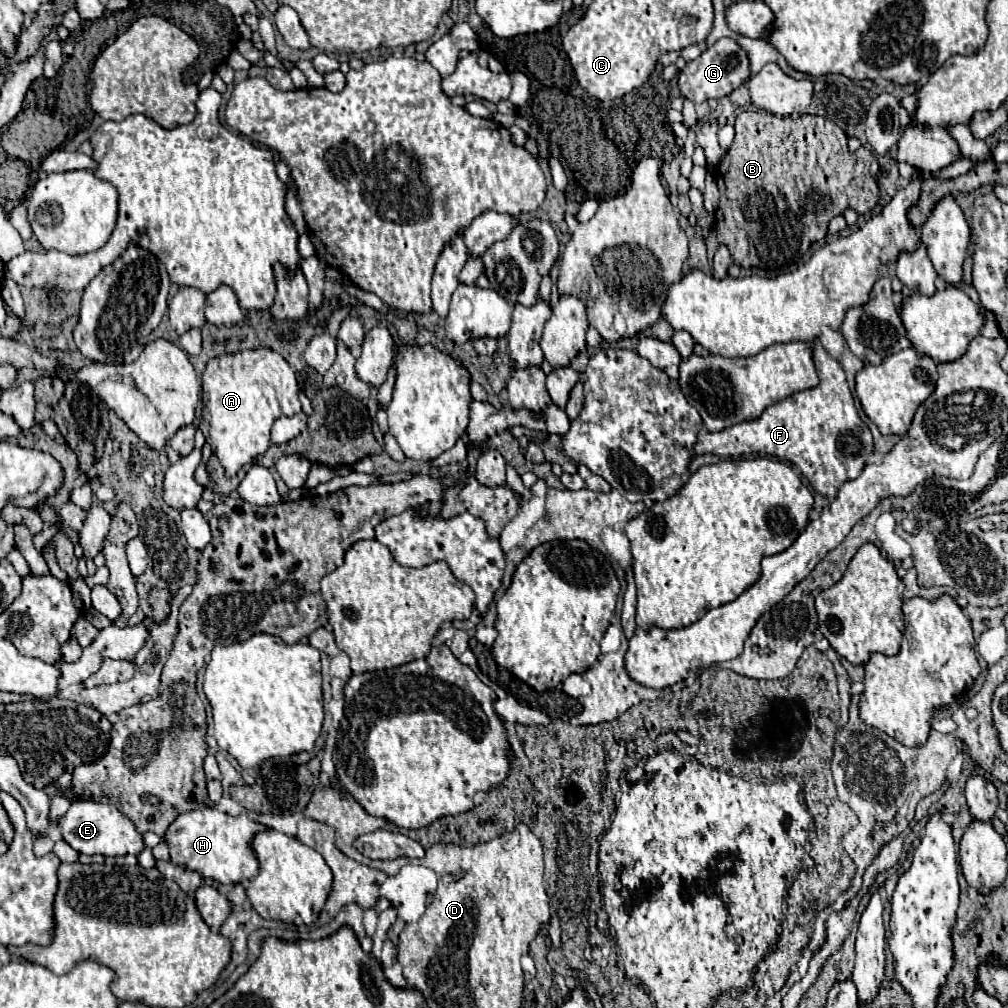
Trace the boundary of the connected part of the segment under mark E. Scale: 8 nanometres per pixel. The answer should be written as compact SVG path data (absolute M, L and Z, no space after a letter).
M75 799L69 807L69 811L59 817L57 829L63 835L63 841L67 841L75 851L85 855L139 855L145 849L143 835L137 831L135 823L127 819L115 805L109 803L97 803L97 801L85 801Z

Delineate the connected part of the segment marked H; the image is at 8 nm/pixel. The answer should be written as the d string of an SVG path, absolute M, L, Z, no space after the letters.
M201 807L191 813L179 815L169 825L165 839L171 847L171 861L175 865L185 865L193 871L199 871L203 877L209 877L225 885L233 885L253 879L259 873L259 861L251 847L251 841L259 831L265 829L269 827L255 821L247 813L231 817L219 811L217 807Z

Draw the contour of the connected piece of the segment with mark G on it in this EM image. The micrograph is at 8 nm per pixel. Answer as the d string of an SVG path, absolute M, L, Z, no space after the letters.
M719 39L713 47L705 49L695 61L687 63L679 73L679 91L685 99L693 103L703 103L709 99L727 97L749 77L749 59L745 51L733 39Z

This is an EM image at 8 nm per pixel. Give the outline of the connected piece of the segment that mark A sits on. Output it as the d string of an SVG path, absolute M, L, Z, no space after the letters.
M269 347L245 349L233 355L209 359L203 371L203 419L209 423L209 439L227 477L263 457L269 449L269 429L279 417L301 411L295 371Z

